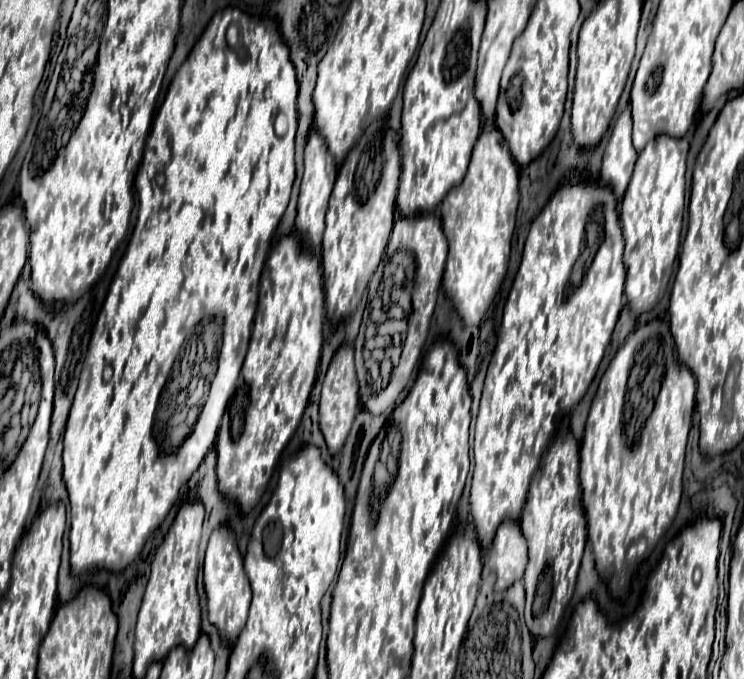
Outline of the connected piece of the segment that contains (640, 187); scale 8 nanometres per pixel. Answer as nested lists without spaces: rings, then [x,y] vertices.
[[[659,135],[639,153],[633,177],[619,205],[619,219],[625,237],[625,295],[631,313],[641,315],[657,305],[669,283],[673,261],[679,251],[681,219],[685,207],[685,159],[689,151],[687,137],[673,139]]]

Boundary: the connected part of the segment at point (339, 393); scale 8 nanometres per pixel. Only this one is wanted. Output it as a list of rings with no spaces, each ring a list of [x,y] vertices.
[[[341,345],[337,353],[333,355],[331,365],[327,369],[323,389],[321,389],[321,403],[319,403],[319,427],[333,455],[341,451],[345,437],[351,429],[351,423],[357,415],[357,409],[359,409],[359,385],[357,385],[357,375],[355,375],[355,365],[353,365],[353,347]]]

